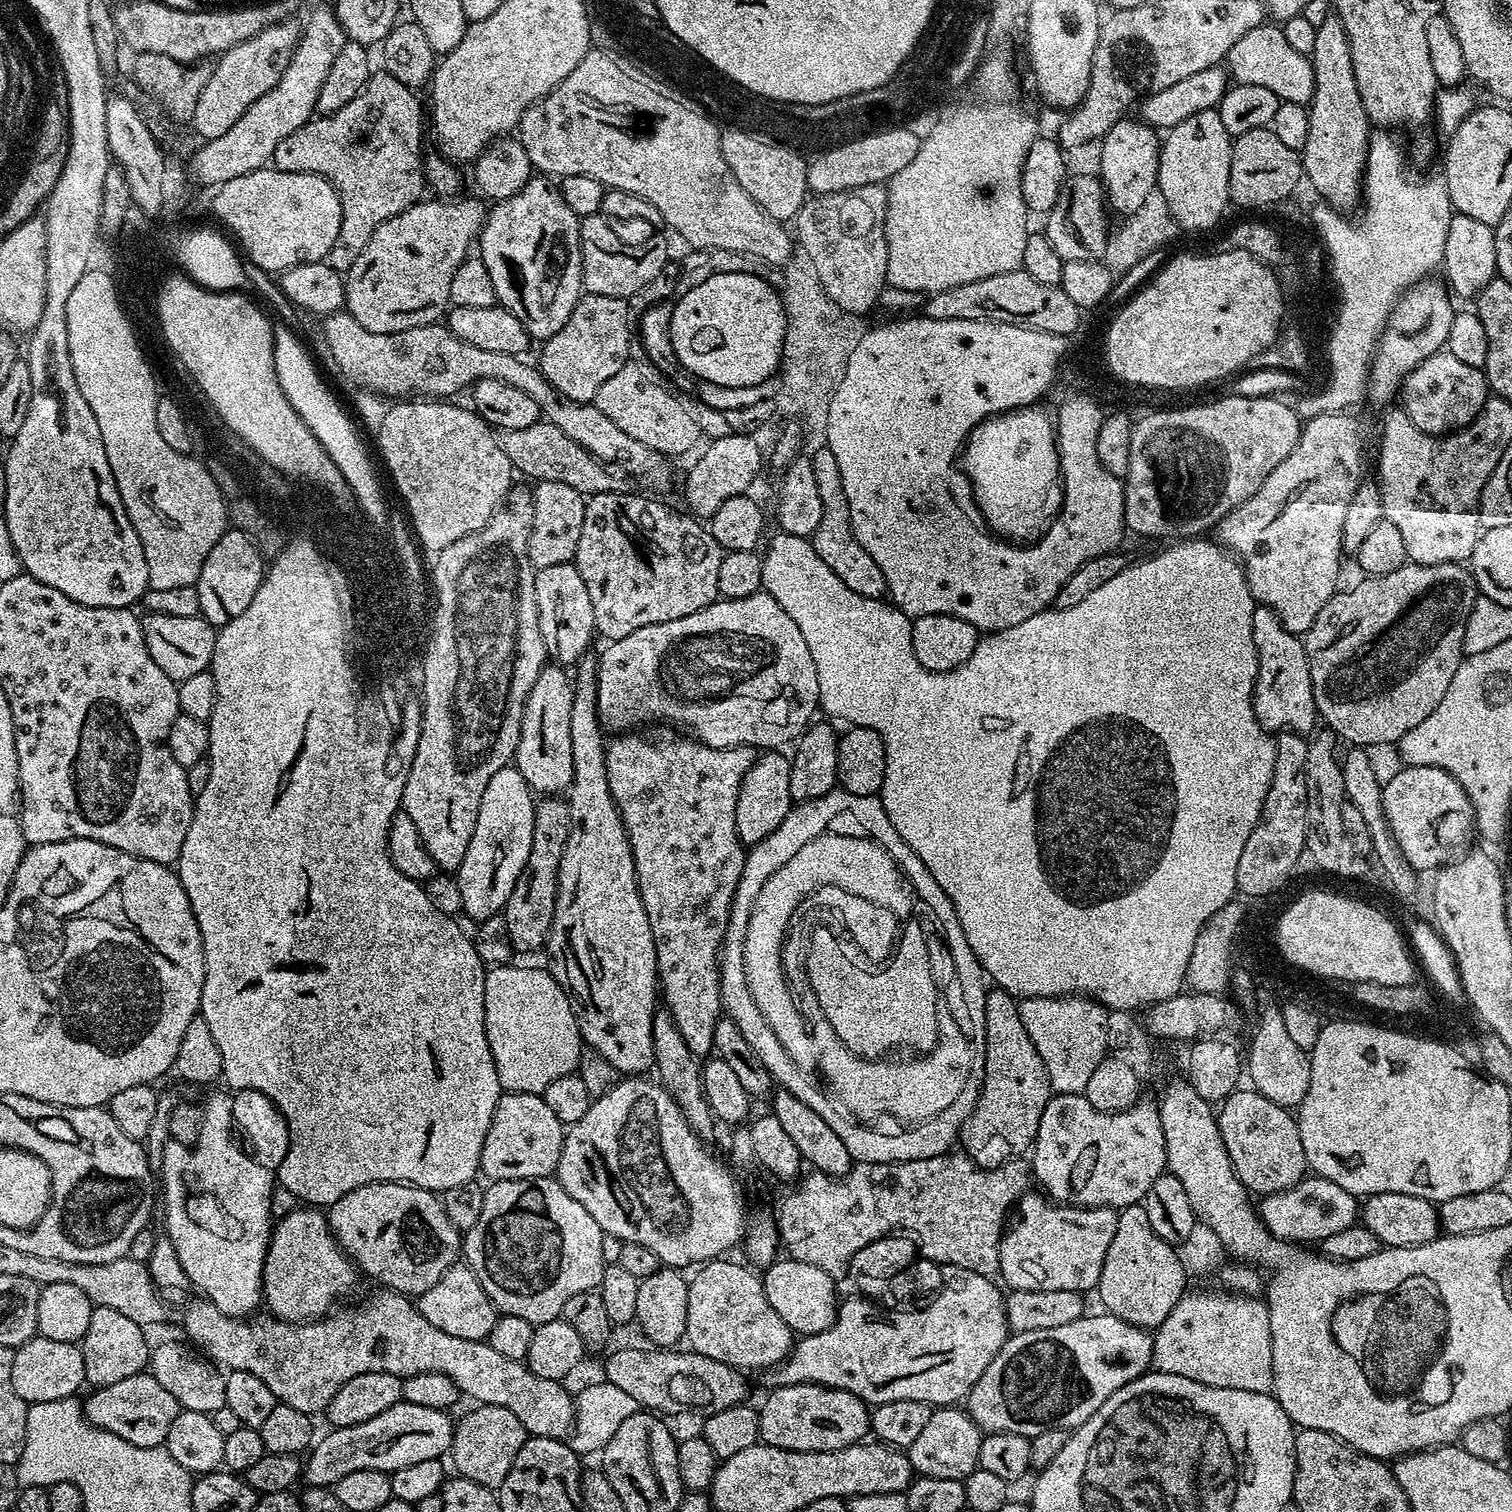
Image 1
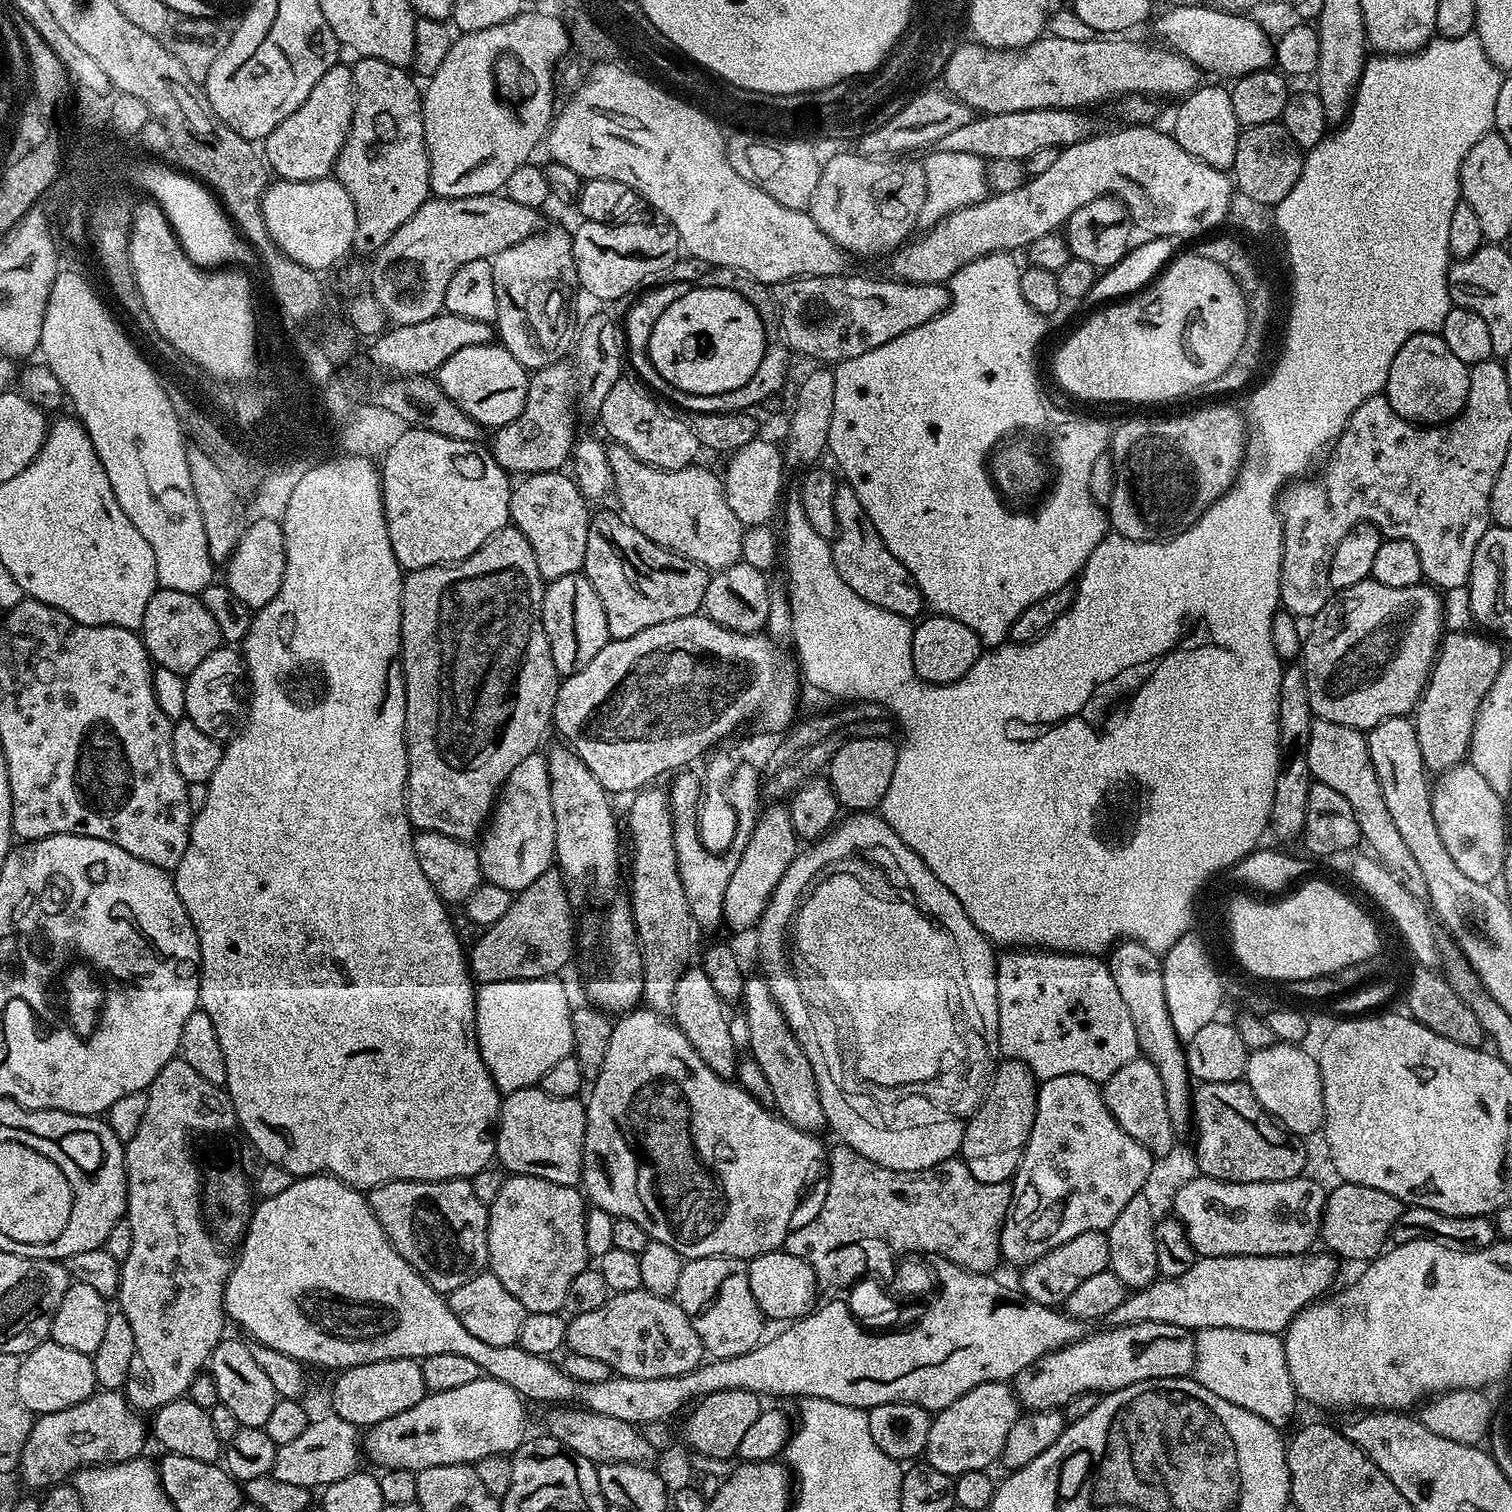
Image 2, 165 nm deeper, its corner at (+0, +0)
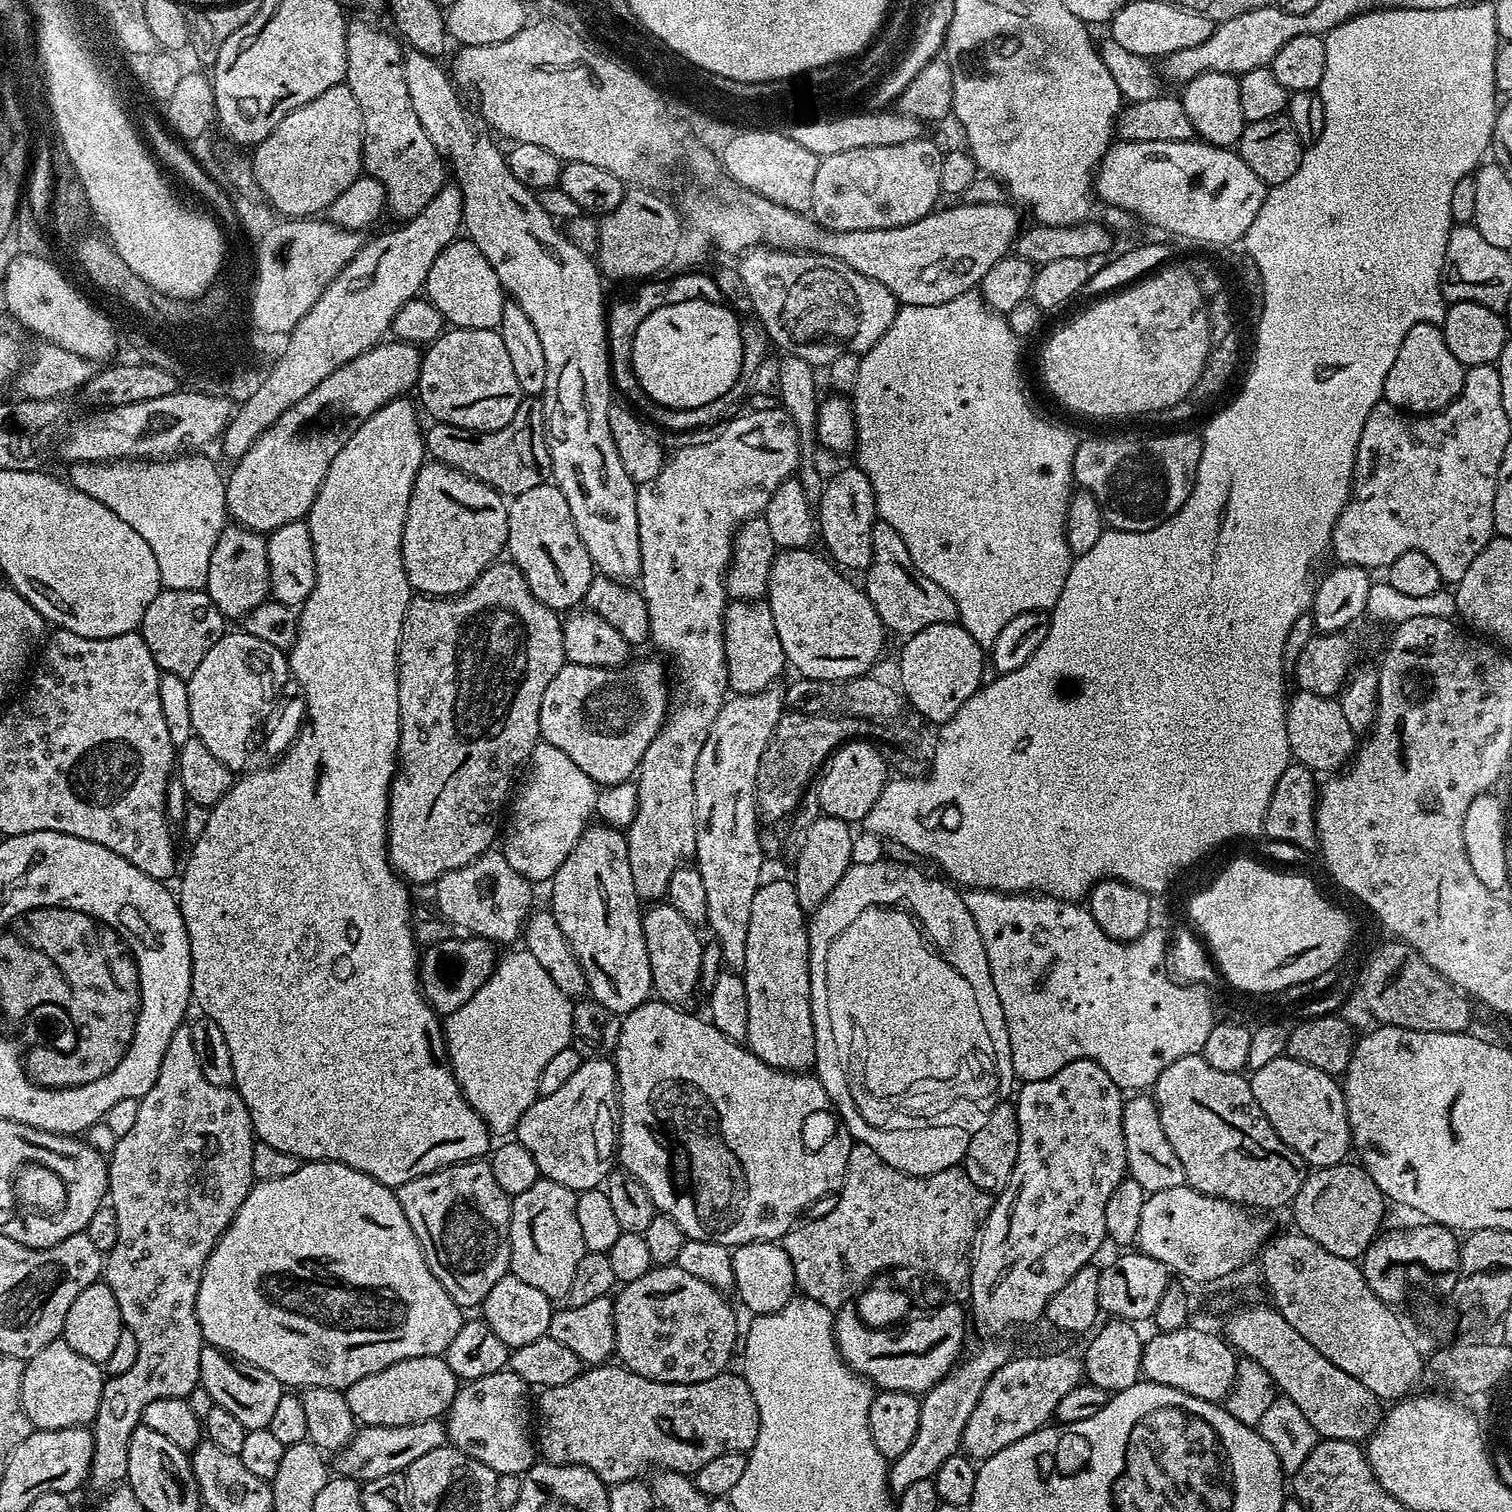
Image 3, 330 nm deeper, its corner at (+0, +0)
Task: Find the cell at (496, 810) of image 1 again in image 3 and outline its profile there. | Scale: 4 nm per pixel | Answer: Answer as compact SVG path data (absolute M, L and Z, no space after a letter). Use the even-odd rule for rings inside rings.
M536 743L526 761L527 768L528 777L519 781L506 812L502 851L506 862L529 882L551 881L593 819L595 808L600 815L597 817L613 826L626 826L634 818L638 802L635 783L614 784L601 790L578 770L578 766L574 766L574 762L570 762L570 758L566 758L566 754L562 754L562 750L558 750L558 746Z

